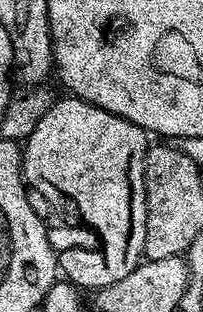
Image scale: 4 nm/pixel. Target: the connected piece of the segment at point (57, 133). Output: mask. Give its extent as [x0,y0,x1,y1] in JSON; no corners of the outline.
[21,97,147,289]

